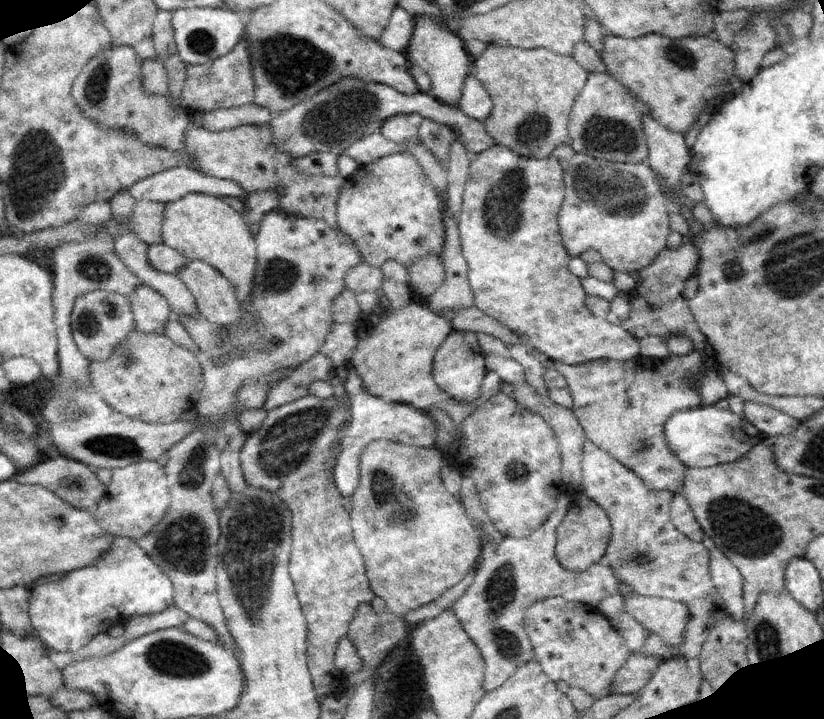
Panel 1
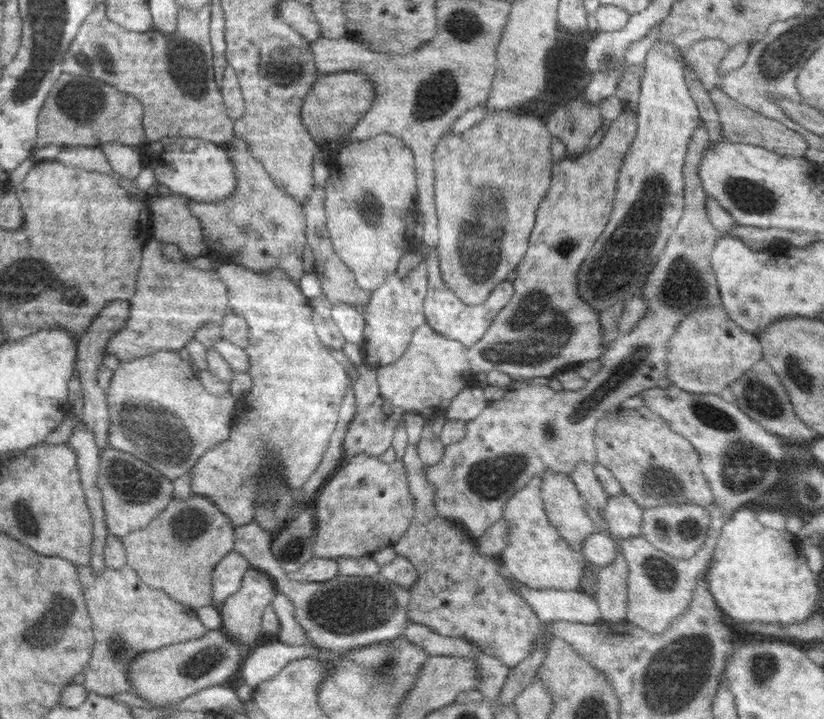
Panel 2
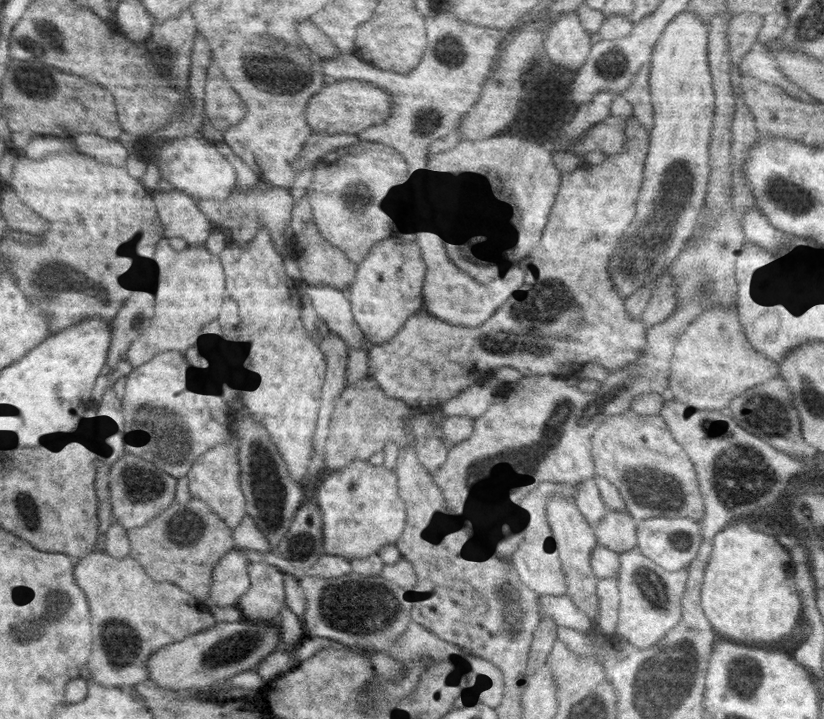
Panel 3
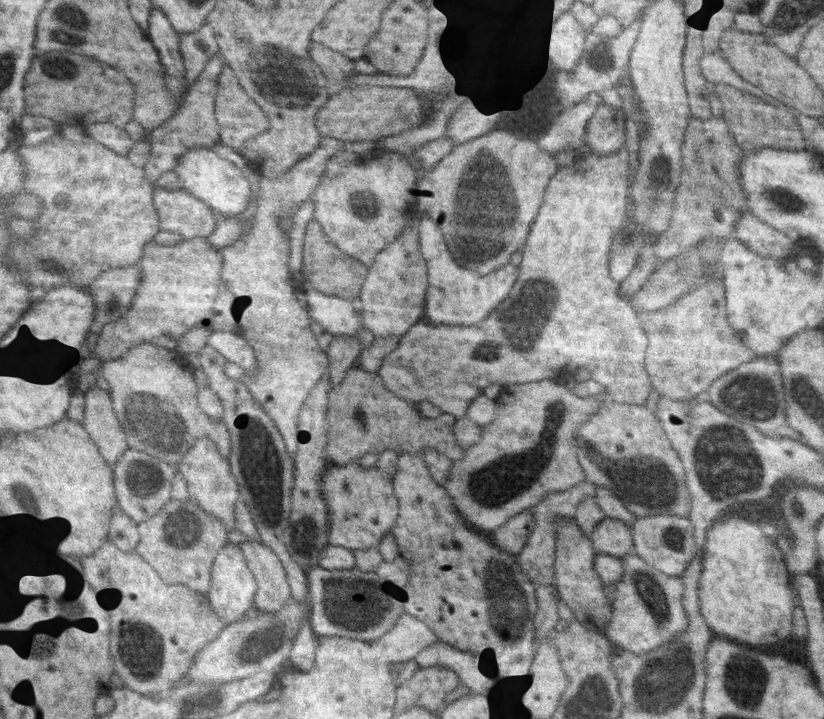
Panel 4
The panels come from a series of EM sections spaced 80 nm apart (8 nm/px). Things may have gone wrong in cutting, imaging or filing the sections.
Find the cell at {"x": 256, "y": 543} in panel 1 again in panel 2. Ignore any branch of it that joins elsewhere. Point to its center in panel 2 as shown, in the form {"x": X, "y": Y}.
{"x": 647, "y": 208}

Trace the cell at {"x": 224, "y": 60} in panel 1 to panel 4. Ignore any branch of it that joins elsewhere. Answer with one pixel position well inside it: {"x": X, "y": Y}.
{"x": 428, "y": 688}

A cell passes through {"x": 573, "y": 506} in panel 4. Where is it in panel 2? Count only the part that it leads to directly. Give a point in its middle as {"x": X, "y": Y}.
{"x": 552, "y": 564}

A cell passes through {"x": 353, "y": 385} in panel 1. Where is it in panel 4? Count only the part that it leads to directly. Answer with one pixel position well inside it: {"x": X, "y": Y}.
{"x": 453, "y": 296}

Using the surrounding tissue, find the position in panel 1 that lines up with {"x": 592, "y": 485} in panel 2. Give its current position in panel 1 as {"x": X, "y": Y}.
{"x": 186, "y": 316}

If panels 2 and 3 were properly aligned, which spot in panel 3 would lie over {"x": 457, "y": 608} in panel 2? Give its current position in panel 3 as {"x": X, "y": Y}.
{"x": 464, "y": 613}

